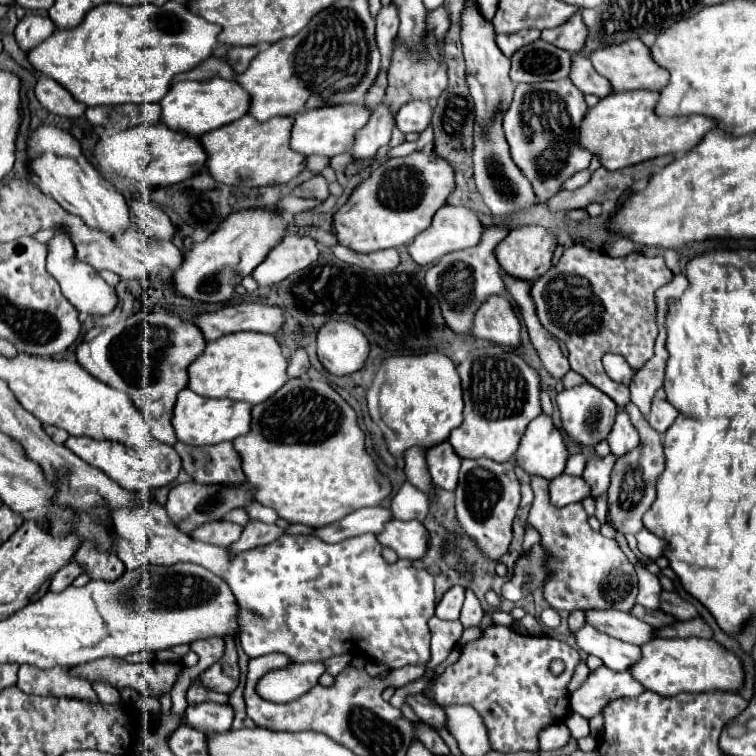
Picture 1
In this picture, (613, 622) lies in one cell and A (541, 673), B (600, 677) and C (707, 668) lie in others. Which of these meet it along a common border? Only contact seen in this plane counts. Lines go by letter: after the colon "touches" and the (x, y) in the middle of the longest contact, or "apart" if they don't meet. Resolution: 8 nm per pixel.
A: apart
B: apart
C: touches (646, 642)

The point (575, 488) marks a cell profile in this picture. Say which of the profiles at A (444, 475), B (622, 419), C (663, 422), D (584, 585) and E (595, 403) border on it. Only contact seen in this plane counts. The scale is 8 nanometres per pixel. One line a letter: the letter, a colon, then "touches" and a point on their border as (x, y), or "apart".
A: apart
B: apart
C: apart
D: touches (555, 505)
E: apart

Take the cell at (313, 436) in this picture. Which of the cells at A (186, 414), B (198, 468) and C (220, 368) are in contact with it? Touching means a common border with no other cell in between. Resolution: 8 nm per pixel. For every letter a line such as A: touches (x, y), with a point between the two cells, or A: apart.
A: touches (249, 427)
B: touches (239, 460)
C: touches (270, 396)

